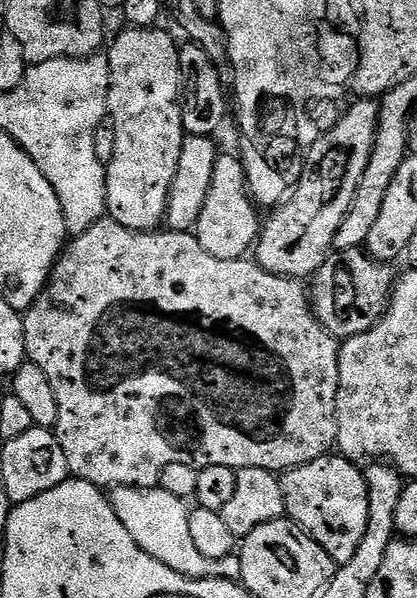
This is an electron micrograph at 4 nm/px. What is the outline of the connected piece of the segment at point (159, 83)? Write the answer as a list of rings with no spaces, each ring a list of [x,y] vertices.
[[[124,28],[106,50],[110,84],[108,114],[116,130],[114,156],[106,163],[107,217],[137,232],[152,232],[165,221],[168,193],[178,172],[182,144],[186,137],[182,120],[182,83],[180,81],[180,46],[161,28]]]

